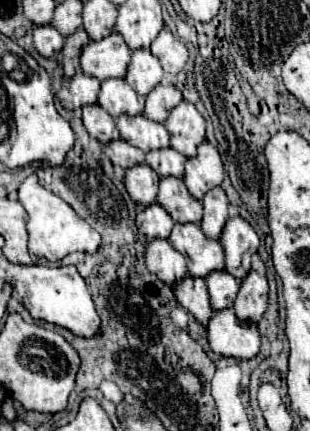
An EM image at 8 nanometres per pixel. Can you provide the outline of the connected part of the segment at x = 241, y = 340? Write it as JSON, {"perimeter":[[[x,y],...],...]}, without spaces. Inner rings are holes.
{"perimeter":[[[232,309],[214,313],[208,323],[208,343],[214,353],[234,359],[252,359],[260,351],[256,325],[238,321]]]}

